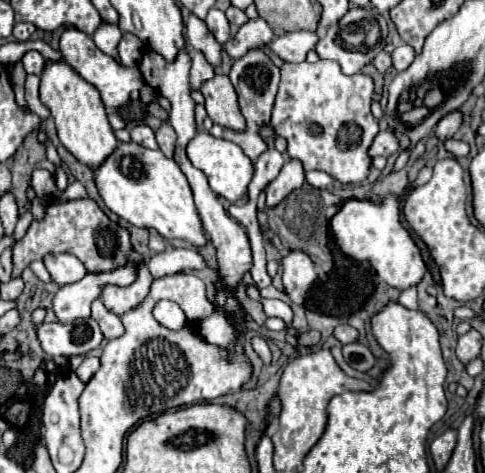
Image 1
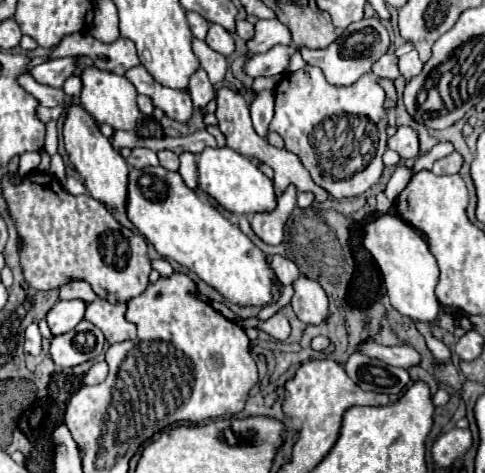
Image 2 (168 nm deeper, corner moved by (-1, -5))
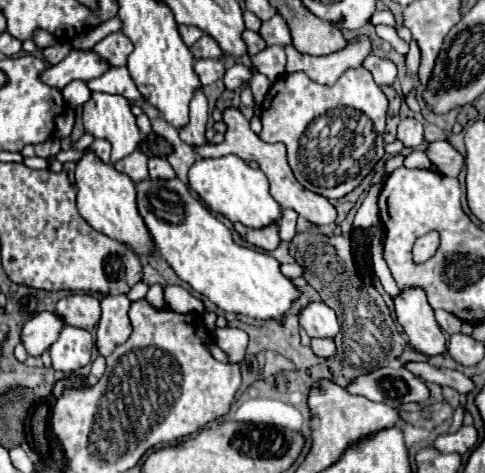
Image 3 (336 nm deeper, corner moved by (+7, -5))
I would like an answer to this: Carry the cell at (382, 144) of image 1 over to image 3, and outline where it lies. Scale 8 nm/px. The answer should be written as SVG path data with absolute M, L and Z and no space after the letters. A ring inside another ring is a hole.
M406 117L400 121L398 125L398 139L406 145L406 147L418 147L422 141L424 141L424 135L422 135L422 123L412 119L412 117Z

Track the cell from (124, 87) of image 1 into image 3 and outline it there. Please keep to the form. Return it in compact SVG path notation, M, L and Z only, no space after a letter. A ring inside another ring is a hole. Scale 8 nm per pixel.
M92 93L92 99L84 103L84 127L96 139L106 139L112 145L110 163L134 153L140 145L140 131L130 105L120 95Z

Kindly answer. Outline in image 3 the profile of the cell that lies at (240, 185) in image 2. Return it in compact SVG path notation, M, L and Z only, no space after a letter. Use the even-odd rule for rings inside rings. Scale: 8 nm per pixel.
M226 155L220 159L198 159L192 165L188 179L190 187L200 195L200 199L214 213L222 213L232 223L242 223L248 229L262 229L282 219L282 207L272 199L266 175L260 169L252 169L236 155Z

